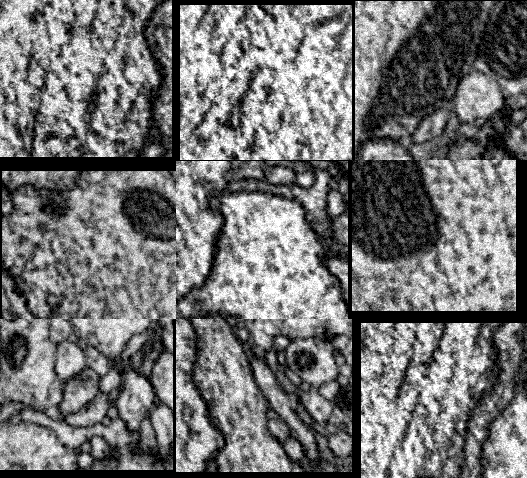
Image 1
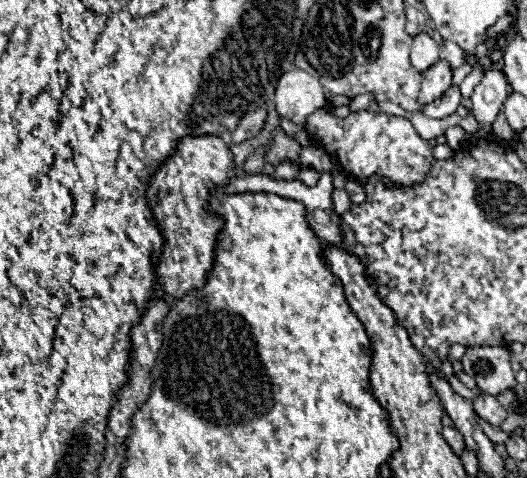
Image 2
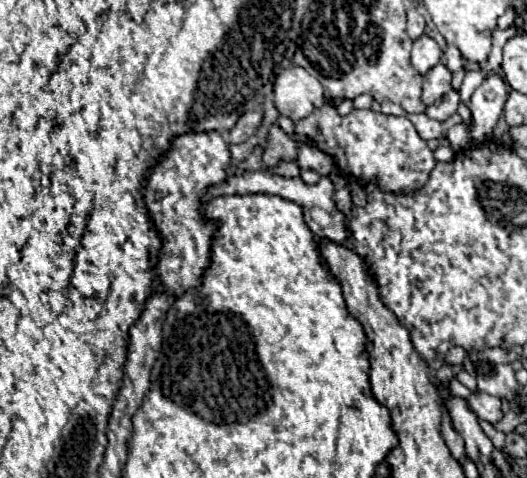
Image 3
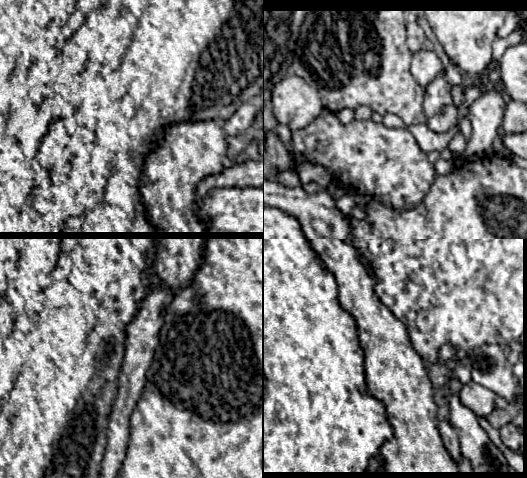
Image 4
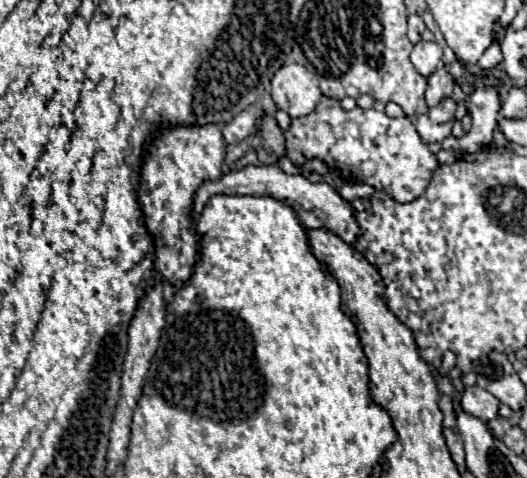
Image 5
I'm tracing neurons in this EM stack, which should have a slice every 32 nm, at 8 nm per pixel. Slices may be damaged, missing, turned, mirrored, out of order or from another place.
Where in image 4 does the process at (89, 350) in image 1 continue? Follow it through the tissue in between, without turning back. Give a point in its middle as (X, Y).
(452, 75)

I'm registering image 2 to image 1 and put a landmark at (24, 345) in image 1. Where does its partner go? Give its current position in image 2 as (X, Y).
(378, 35)

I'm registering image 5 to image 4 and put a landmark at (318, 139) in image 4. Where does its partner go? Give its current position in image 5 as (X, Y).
(319, 128)

